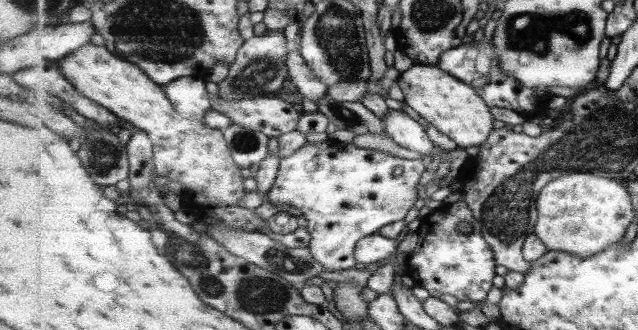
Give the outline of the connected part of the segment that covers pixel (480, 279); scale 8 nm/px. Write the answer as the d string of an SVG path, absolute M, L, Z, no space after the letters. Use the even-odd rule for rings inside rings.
M467 201L443 204L432 211L422 221L417 233L420 236L417 247L404 258L406 273L417 285L423 286L435 297L454 295L460 301L482 303L489 297L491 289L495 287L493 281L497 277L496 254L484 236L482 224ZM465 221L473 225L472 232L462 233L459 229Z

